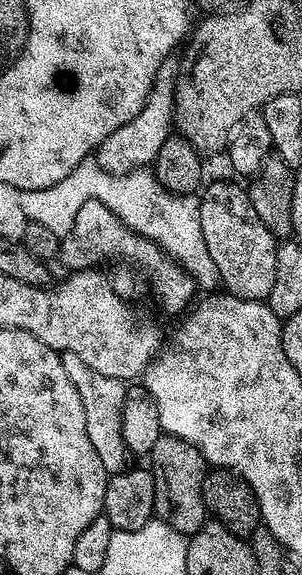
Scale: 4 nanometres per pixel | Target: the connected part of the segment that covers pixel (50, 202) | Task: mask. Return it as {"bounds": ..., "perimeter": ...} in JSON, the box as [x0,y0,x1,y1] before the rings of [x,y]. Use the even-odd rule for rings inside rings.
{"bounds":[25,161,220,293],"perimeter":[[[84,161],[69,173],[69,177],[65,177],[65,181],[57,181],[57,185],[41,189],[41,192],[43,195],[31,195],[31,199],[27,199],[25,217],[30,222],[45,225],[50,232],[62,237],[70,233],[79,219],[81,205],[85,205],[85,201],[100,199],[109,210],[117,213],[122,223],[129,225],[129,229],[152,239],[181,264],[195,279],[196,288],[211,293],[220,286],[217,267],[202,237],[199,199],[194,194],[175,195],[167,191],[156,181],[154,170],[138,169],[127,175],[111,175],[95,161]]]}

